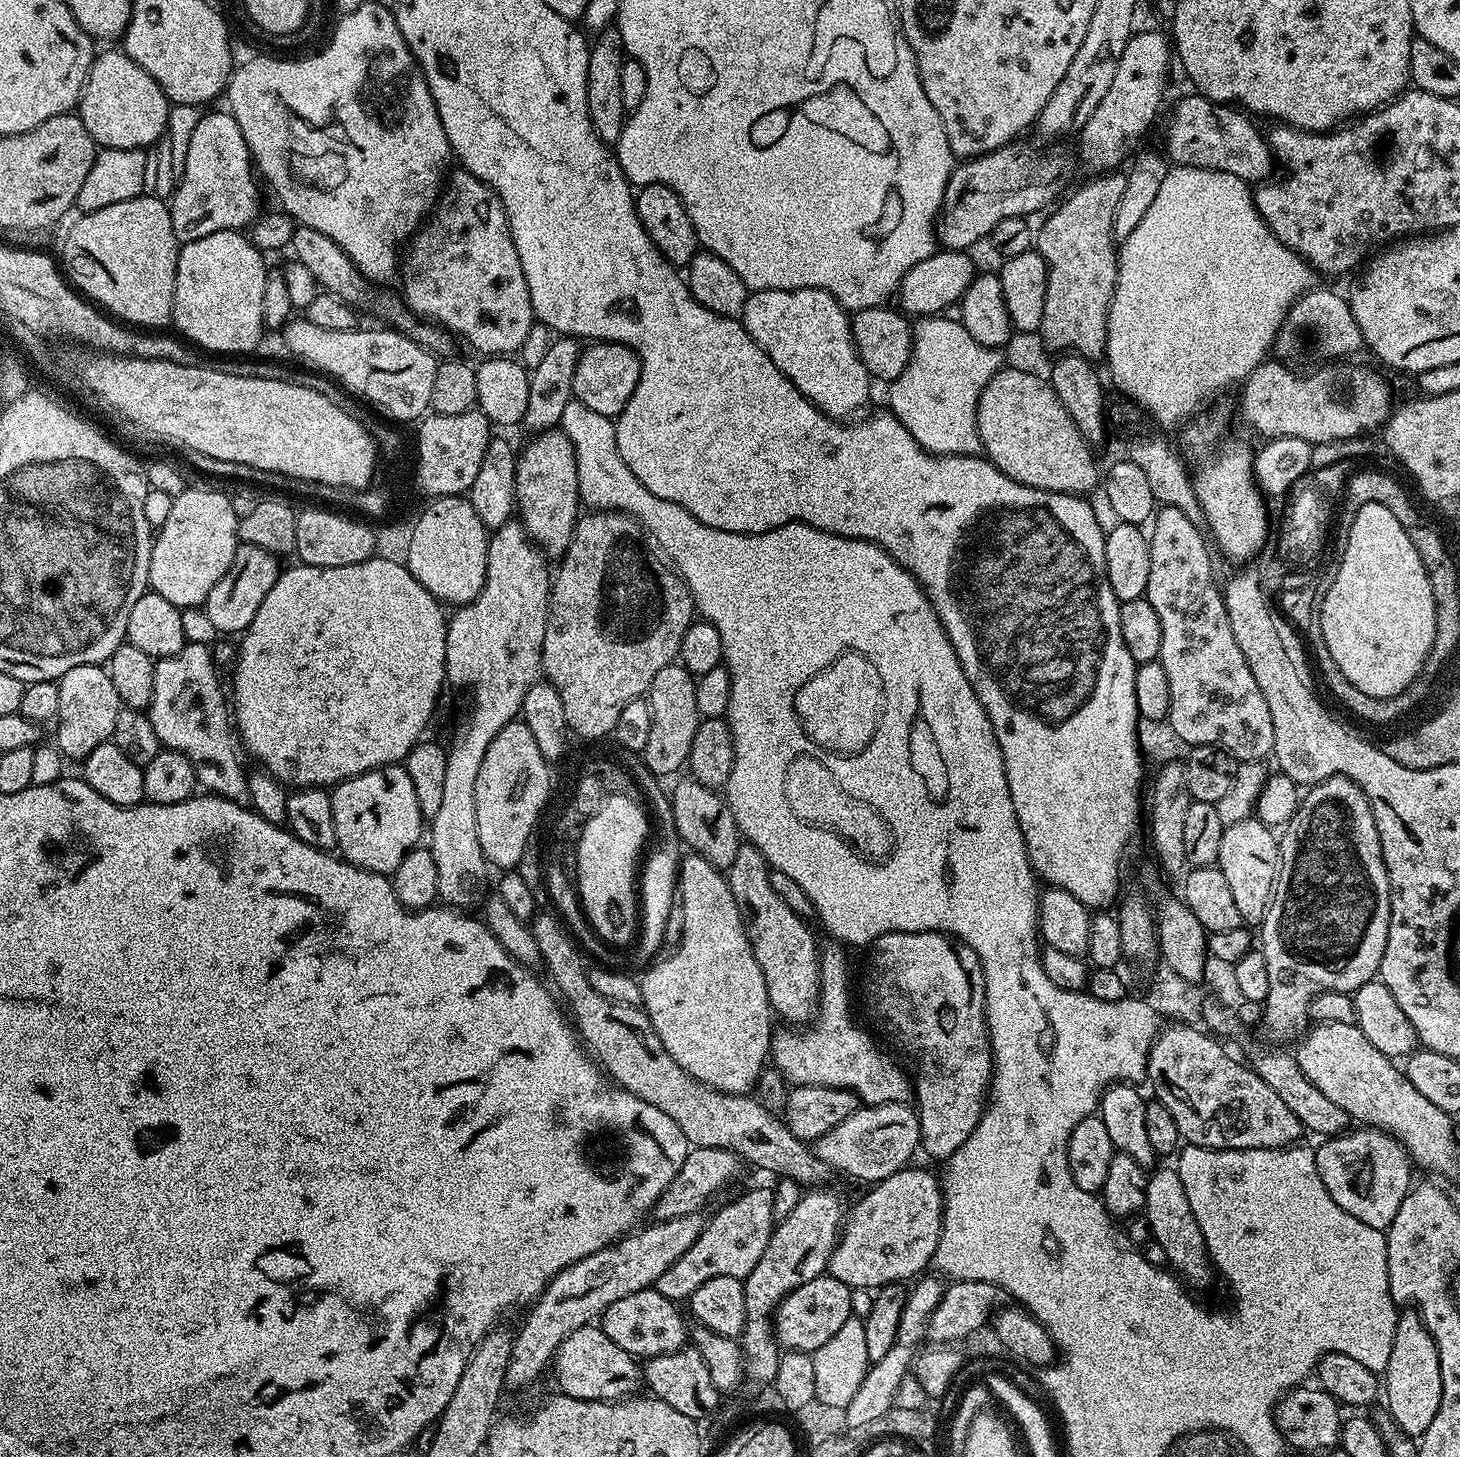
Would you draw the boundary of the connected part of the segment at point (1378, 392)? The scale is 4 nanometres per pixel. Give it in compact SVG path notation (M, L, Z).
M1275 358L1265 359L1243 381L1244 393L1240 396L1240 412L1244 420L1257 432L1260 438L1275 438L1289 436L1290 438L1302 438L1307 444L1321 444L1331 440L1342 438L1354 438L1365 434L1375 433L1383 429L1384 423L1394 411L1392 404L1392 388L1388 380L1380 372L1367 368L1364 364L1352 364L1356 362L1328 362L1317 372L1308 372L1305 376L1299 376L1291 372L1287 363Z

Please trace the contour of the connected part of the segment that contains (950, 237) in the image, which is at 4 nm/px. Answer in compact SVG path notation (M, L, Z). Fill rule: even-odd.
M1020 143L1003 144L998 150L965 159L953 167L940 215L936 217L936 238L945 249L972 250L983 236L991 237L1002 218L1028 218L1031 212L1043 213L1061 195L1063 158L1052 148Z

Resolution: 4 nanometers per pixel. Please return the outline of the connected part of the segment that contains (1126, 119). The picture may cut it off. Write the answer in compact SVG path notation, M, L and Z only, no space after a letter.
M1160 30L1133 32L1126 42L1126 50L1122 50L1122 58L1118 58L1118 70L1102 102L1098 102L1094 114L1090 114L1078 132L1080 160L1089 168L1089 173L1107 174L1119 169L1129 159L1128 151L1136 136L1155 122L1156 111L1164 98L1164 83L1168 80L1168 63L1174 60L1169 37L1165 33L1164 36Z

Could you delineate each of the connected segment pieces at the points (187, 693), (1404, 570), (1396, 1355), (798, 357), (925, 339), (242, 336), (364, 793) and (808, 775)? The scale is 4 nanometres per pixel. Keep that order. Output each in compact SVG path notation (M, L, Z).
M185 643L178 654L159 657L155 666L154 694L146 711L161 745L190 758L196 768L197 785L205 793L247 805L248 775L236 757L238 744L234 739L234 724L226 703L225 685L224 688L220 685L221 673L212 661L212 648Z
M1378 504L1364 505L1358 510L1353 524L1349 528L1348 540L1345 542L1343 551L1339 553L1338 558L1340 558L1340 565L1336 568L1336 577L1329 583L1327 582L1324 589L1324 600L1320 603L1318 609L1320 625L1322 626L1322 638L1326 638L1326 650L1330 654L1330 658L1334 658L1338 670L1342 670L1342 674L1346 678L1346 682L1350 682L1350 686L1358 686L1358 690L1362 694L1366 694L1375 700L1392 700L1396 696L1401 696L1423 670L1423 664L1428 660L1428 651L1431 650L1434 642L1435 602L1434 594L1431 593L1427 570L1423 568L1422 560L1408 537L1408 529L1404 528L1398 522L1398 519L1394 518L1394 515L1386 510L1385 506Z
M1404 1310L1397 1315L1390 1362L1382 1373L1382 1392L1385 1397L1388 1395L1388 1415L1407 1436L1418 1438L1426 1426L1434 1422L1434 1414L1438 1414L1442 1402L1442 1366L1438 1362L1438 1346L1414 1310Z
M767 288L761 292L753 291L744 307L742 323L744 329L750 334L750 338L754 338L756 345L768 355L770 362L774 362L774 366L778 366L778 370L782 370L782 374L786 374L786 378L790 378L790 382L794 382L794 386L798 386L801 394L820 412L825 412L827 416L833 418L852 418L857 415L855 412L867 402L868 395L872 392L872 384L874 385L873 377L868 375L866 366L856 349L856 343L852 337L852 322L849 313L826 290L821 288L799 288L798 290L774 290L773 288Z
M943 314L917 319L912 329L912 357L906 370L902 370L898 379L891 381L887 407L898 418L898 422L902 422L902 426L914 434L914 442L935 456L977 455L981 451L980 435L976 429L978 398L986 382L990 382L990 378L1000 371L1000 355L1001 349L987 348L974 342L964 324L950 322L950 318Z
M222 230L214 234L206 234L206 238L198 238L189 244L180 245L180 253L178 254L178 270L176 271L176 285L174 286L174 306L172 307L171 323L176 324L176 328L181 332L181 337L189 336L196 344L201 344L204 348L209 348L212 354L252 354L256 347L260 344L260 335L266 332L264 323L262 322L262 298L266 290L266 278L269 269L264 268L265 257L259 248L253 246L251 239L243 231L240 230Z
M387 764L370 770L361 776L343 780L330 792L334 810L334 834L339 855L355 868L365 868L368 872L391 874L398 870L398 862L406 858L412 848L421 843L420 831L425 831L426 817L418 810L418 797L414 795L414 782L410 782L407 767Z
M797 754L788 760L784 793L788 812L792 812L796 824L804 824L804 828L812 828L812 832L824 832L824 836L837 836L860 864L885 868L892 856L896 856L896 832L870 805L848 794L844 780L818 762L818 758Z

